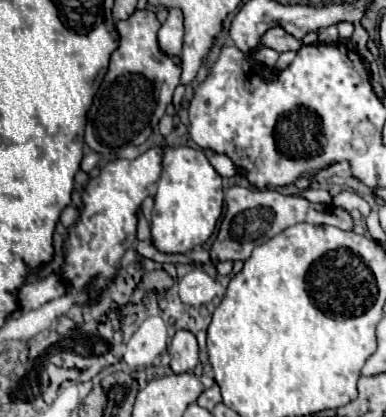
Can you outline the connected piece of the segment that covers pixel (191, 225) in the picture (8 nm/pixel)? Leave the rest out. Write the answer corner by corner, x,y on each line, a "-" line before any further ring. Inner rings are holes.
165,146
163,172
153,196
151,216
151,242
159,252
189,252
193,246
203,244
215,230
215,222
223,208
221,176
209,164
201,150
191,146

